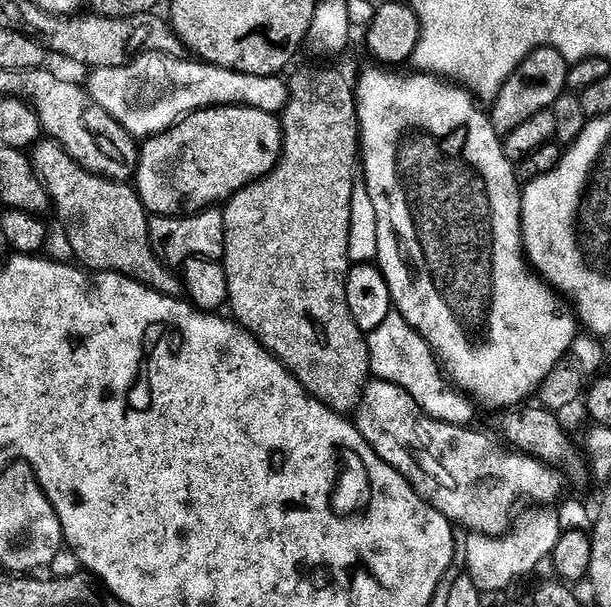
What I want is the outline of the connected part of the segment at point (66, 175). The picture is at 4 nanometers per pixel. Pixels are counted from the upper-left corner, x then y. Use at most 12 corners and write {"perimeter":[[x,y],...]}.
{"perimeter":[[53,138],[34,173],[73,259],[178,298],[129,183],[89,172]]}

